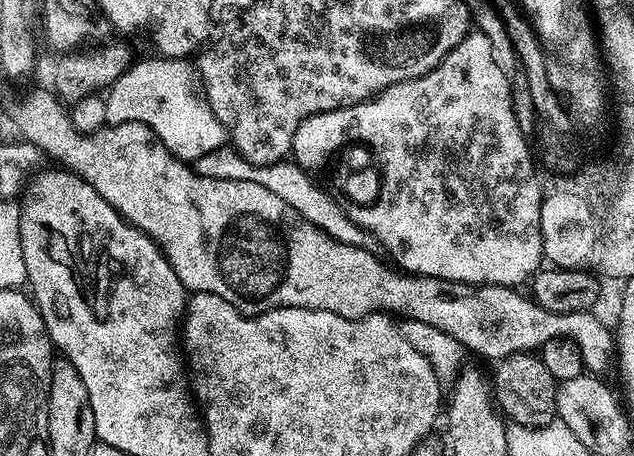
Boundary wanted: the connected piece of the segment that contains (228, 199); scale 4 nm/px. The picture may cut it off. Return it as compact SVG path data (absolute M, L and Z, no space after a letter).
M51 91L48 92L34 92L25 100L16 114L16 124L20 127L19 135L27 140L29 144L42 149L49 161L58 160L62 163L59 165L75 172L77 176L81 176L90 186L94 186L94 190L98 190L98 194L102 194L102 198L106 198L106 202L110 202L110 206L114 211L123 216L129 224L145 232L159 246L160 252L170 262L174 274L178 274L178 278L184 283L184 287L189 293L205 292L206 294L218 294L218 298L226 298L226 302L230 302L245 314L268 312L271 308L309 308L310 310L322 310L330 314L338 314L342 318L357 320L363 316L371 316L373 312L384 312L386 314L402 312L400 314L407 316L409 319L426 322L428 326L434 326L438 330L450 334L450 338L454 338L459 342L463 349L468 350L470 348L472 351L477 352L478 355L492 360L491 362L502 361L507 356L517 355L520 352L535 353L543 348L546 342L550 342L554 338L566 338L567 340L574 341L578 346L578 350L582 354L582 362L589 373L604 374L604 371L611 364L613 367L614 357L618 352L613 333L591 311L552 313L550 310L543 309L542 306L536 304L534 299L529 298L527 295L524 297L520 290L517 290L515 287L504 288L500 284L459 284L453 280L439 280L429 276L413 276L405 274L400 270L393 270L391 267L388 267L388 269L371 253L372 251L365 248L355 248L353 244L342 244L330 238L323 230L311 224L306 218L302 218L302 214L298 214L298 210L294 210L294 206L282 202L282 198L278 198L278 194L274 194L274 190L266 190L266 186L258 186L258 182L202 178L192 171L185 161L177 160L176 157L172 156L166 150L164 144L157 140L156 135L145 124L113 124L89 134L83 134L74 130L74 122L72 121L69 109L64 107Z

